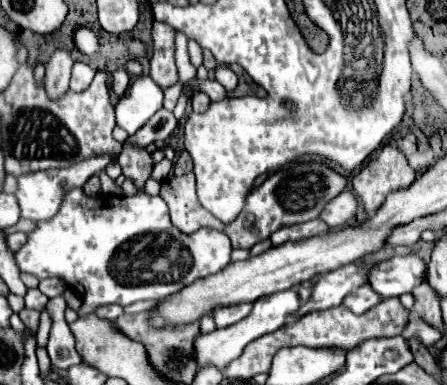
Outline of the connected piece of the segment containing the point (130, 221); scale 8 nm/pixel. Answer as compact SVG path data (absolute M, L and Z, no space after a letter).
M82 189L66 193L60 211L50 219L36 223L36 231L28 233L26 245L16 253L16 261L22 273L32 273L38 279L58 277L68 283L80 297L82 307L78 315L94 313L100 305L118 303L122 307L144 299L162 299L178 293L196 279L214 275L230 263L232 245L230 239L214 229L198 229L196 233L182 233L170 223L168 207L160 197L138 193L134 197L86 197Z

